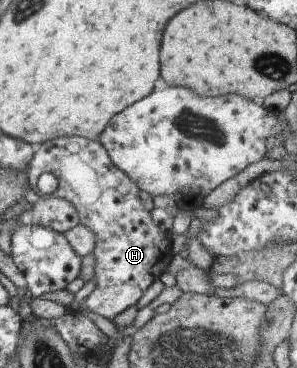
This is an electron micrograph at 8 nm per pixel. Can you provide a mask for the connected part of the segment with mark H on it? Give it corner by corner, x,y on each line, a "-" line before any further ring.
59,137
46,140
36,146
35,153
29,162
28,181
30,187
37,186
37,178
45,172
55,172
59,178
59,188
53,195
56,199
63,197
75,205
81,224
88,226
96,236
96,245
93,254
96,258
94,277
96,287
81,304
73,302
72,310
86,310
101,314
113,322
117,314
121,314
137,301
153,282
169,268
173,257
169,235
162,232
154,223
149,211
145,210
141,198
140,188
124,173
117,168
110,159
104,146
97,140
92,141
85,137

